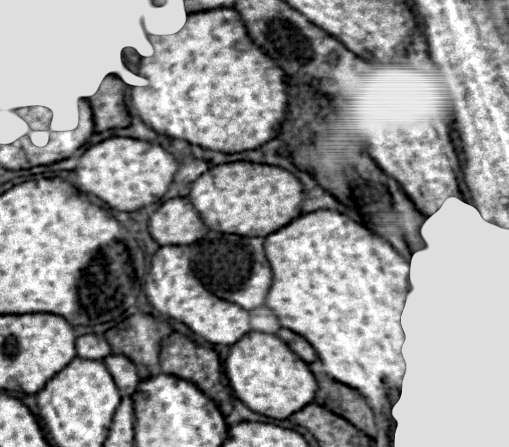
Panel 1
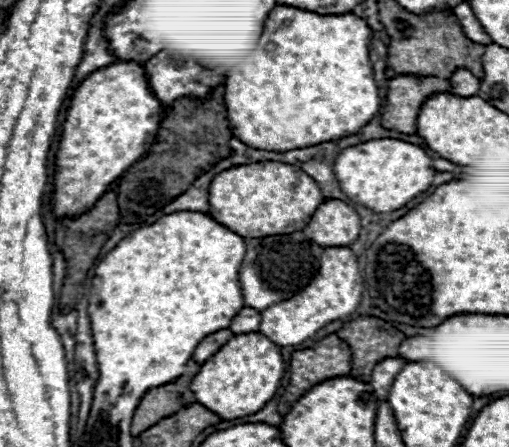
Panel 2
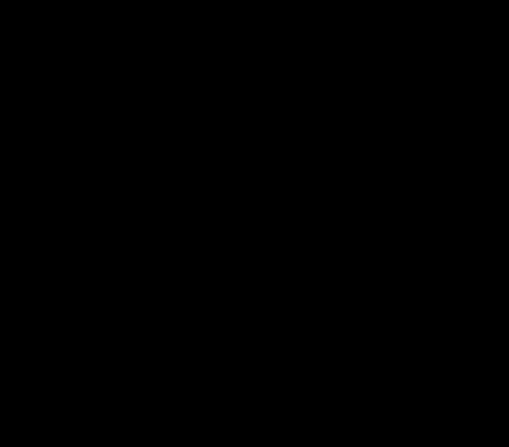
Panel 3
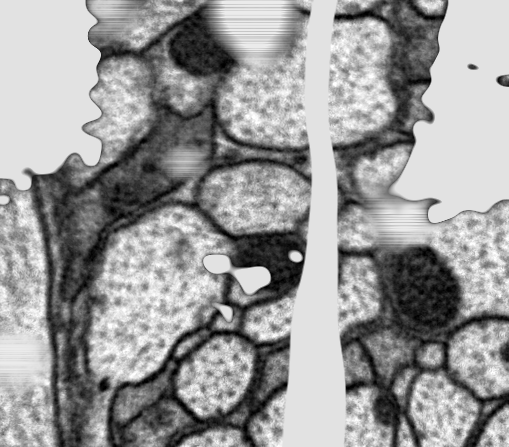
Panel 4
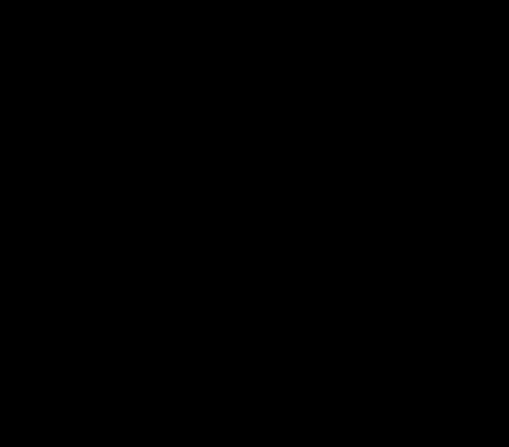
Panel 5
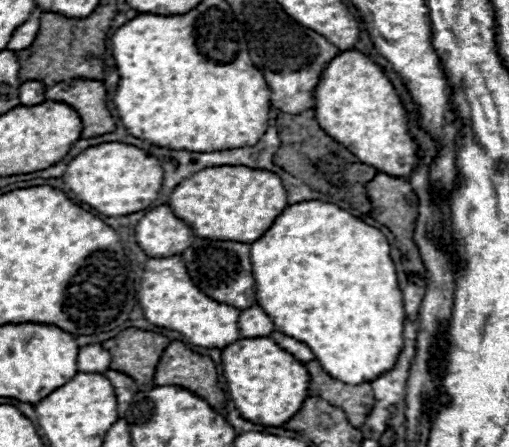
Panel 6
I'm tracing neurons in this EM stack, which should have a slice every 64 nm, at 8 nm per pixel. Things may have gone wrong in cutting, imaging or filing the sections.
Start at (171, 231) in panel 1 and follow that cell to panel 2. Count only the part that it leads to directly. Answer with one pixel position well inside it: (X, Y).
(335, 225)

